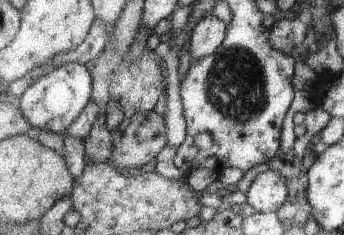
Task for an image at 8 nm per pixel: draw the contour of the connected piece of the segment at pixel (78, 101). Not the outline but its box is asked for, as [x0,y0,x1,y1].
[20,63,92,136]

